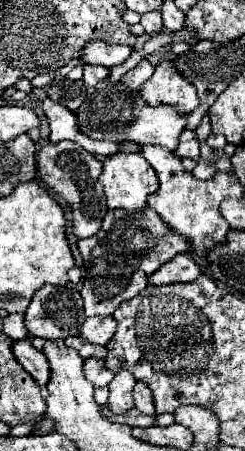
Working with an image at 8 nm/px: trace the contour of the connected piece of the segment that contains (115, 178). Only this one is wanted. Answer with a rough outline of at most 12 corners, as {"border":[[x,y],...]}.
{"border":[[141,154],[103,162],[109,210],[143,212],[157,174]]}

